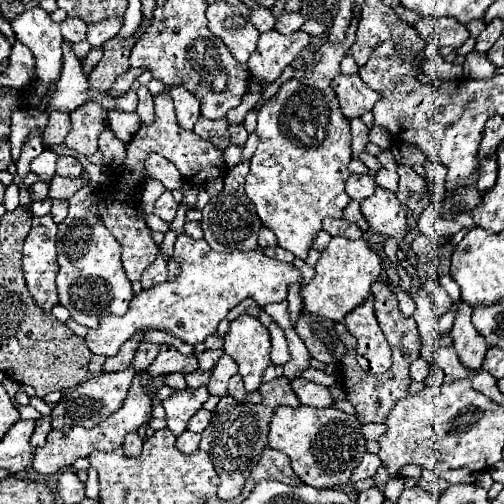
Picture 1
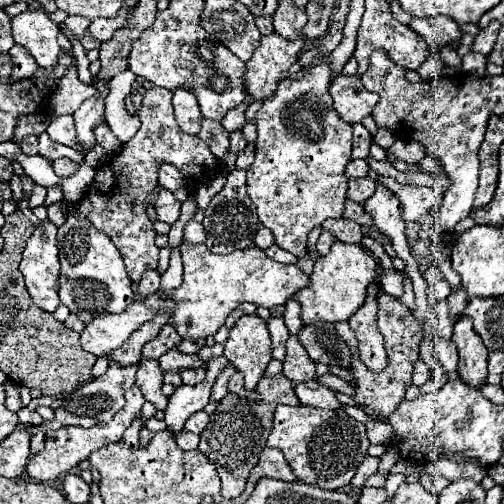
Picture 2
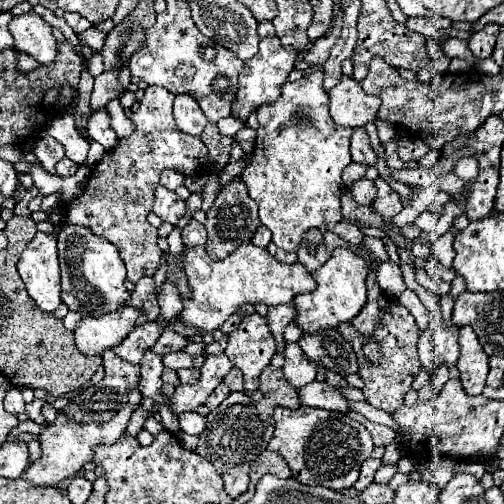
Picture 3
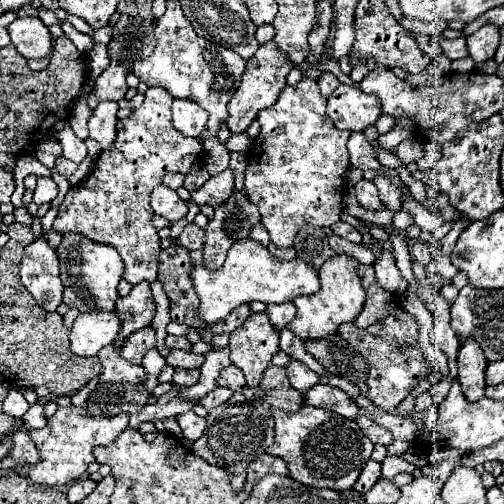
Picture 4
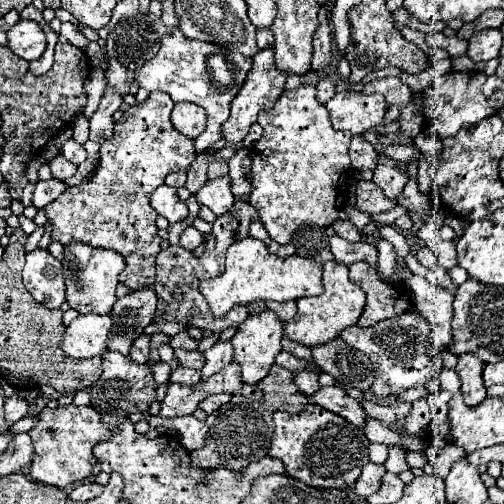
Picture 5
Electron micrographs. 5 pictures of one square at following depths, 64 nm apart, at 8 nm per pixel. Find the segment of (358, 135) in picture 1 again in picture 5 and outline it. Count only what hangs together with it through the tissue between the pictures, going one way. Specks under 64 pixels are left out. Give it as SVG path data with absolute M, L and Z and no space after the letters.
M352 136L350 158L352 158L352 168L356 168L360 172L362 170L374 170L378 164L378 152L362 136Z

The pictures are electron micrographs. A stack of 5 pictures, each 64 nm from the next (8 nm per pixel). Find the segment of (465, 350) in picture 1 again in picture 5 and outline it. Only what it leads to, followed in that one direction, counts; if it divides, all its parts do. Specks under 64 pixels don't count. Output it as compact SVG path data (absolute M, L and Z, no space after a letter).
M464 352L464 356L458 356L456 372L462 382L462 396L468 406L478 406L486 398L486 386L482 382L482 370L484 362L478 356L472 356L472 352Z

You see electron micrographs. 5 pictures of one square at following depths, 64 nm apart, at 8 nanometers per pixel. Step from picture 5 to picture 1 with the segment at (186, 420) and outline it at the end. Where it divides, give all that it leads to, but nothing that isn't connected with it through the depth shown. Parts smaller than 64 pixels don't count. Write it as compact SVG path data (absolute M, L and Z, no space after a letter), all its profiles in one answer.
M200 408L200 410L190 418L190 422L188 422L188 430L190 430L190 432L202 432L202 430L208 426L210 416L212 416L212 414L210 414L208 410Z

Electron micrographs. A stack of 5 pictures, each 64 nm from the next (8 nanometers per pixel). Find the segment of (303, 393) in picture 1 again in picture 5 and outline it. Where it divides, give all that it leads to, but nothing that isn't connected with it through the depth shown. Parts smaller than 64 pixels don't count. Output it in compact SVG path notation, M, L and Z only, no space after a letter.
M322 386L308 400L310 400L310 404L316 404L324 410L340 414L342 418L346 418L348 422L352 422L358 428L364 426L366 414L364 414L362 406L354 398L350 398L340 386Z

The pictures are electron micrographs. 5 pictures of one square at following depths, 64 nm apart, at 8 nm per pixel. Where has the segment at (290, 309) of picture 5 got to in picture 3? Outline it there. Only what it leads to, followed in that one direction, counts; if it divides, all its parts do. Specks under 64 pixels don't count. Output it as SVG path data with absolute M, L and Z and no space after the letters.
M284 304L284 306L274 306L268 310L268 326L272 330L272 336L276 340L276 348L278 348L278 354L284 352L284 328L288 326L288 322L294 318L294 308L290 304Z

